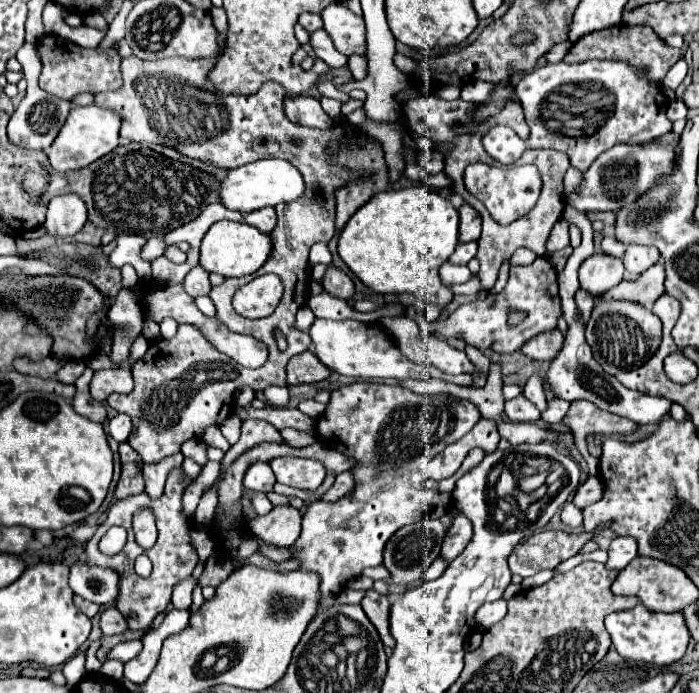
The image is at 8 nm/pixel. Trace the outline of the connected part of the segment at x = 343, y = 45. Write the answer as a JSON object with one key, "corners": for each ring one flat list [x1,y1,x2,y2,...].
{"corners":[[331,3,321,13,325,31,329,33,335,49,345,57,365,55,365,21,351,13,343,3]]}

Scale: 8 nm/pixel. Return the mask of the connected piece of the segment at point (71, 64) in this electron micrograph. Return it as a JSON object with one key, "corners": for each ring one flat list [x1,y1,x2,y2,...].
{"corners":[[43,35,37,41,37,55,43,63,43,71,39,75,39,87,55,97,71,101,75,95,79,95,83,91,101,93,101,91,119,89,119,85,123,85,121,83,123,81,121,69,119,69,121,57,113,47,107,51,101,51,97,47,85,49,85,47,75,45,75,43,67,43,55,35]]}

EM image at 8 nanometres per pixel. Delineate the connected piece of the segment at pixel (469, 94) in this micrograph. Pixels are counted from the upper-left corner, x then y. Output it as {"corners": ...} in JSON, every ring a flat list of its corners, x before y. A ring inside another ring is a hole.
{"corners":[[475,81,475,85,467,85,467,89,461,91,461,99,463,101,473,101,473,103,481,103,485,101,491,91,495,89,495,83,485,83,485,81]]}

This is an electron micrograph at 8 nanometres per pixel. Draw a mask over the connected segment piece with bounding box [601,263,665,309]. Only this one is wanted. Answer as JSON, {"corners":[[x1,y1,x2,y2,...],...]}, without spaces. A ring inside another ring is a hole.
{"corners":[[659,263,659,265,653,265,647,273,643,273,637,281,621,281,601,297,619,297,625,301,639,301,643,307,651,309,655,299,665,293,663,281,665,281,663,263]]}

